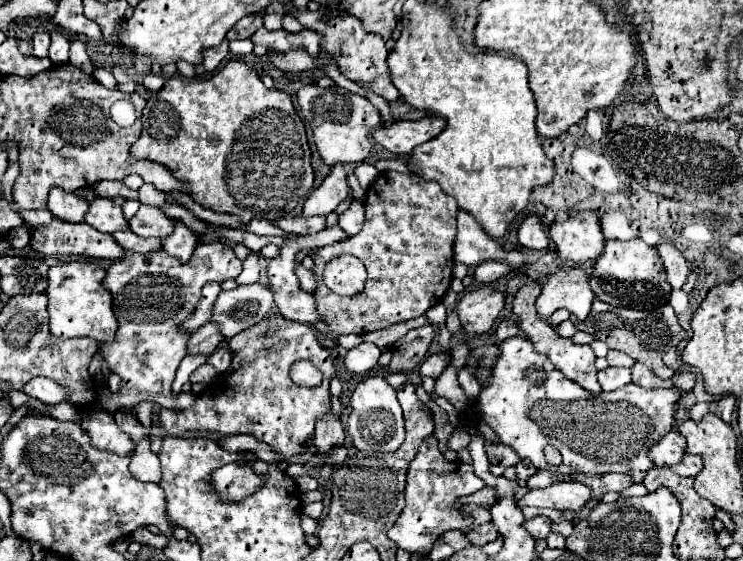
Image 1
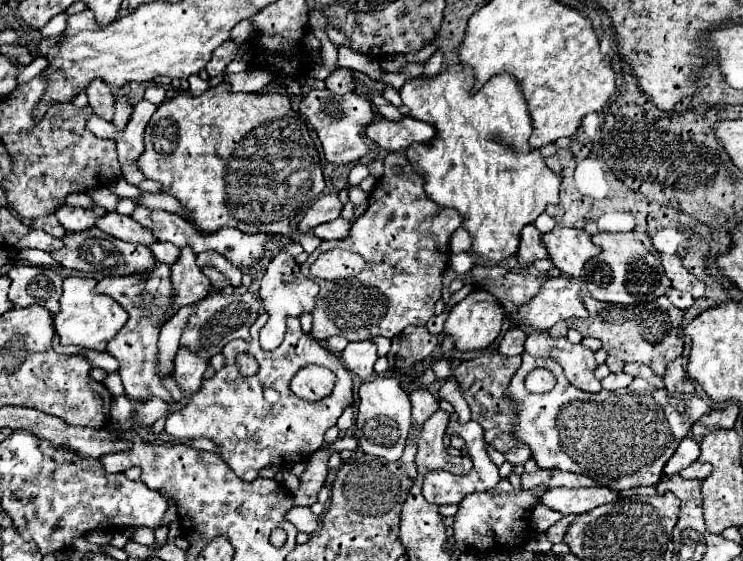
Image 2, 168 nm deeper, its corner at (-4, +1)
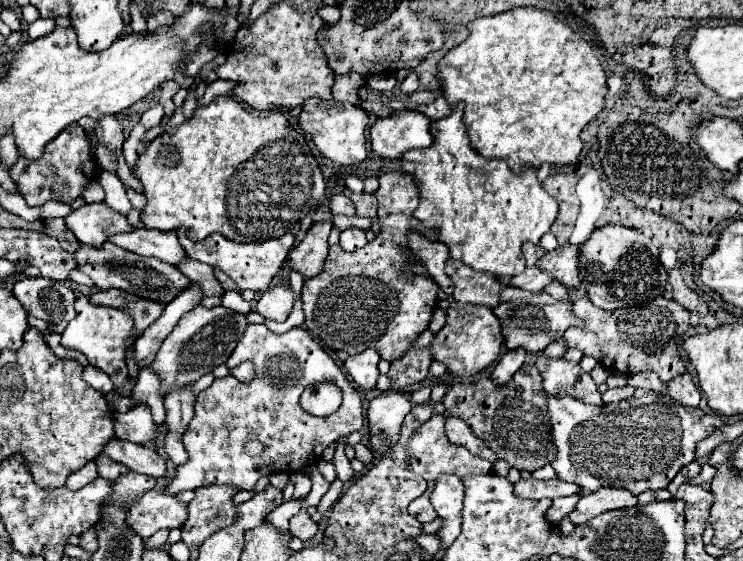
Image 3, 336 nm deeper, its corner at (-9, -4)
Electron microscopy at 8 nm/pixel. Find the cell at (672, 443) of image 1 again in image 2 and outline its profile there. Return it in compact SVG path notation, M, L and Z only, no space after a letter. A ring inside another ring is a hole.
M686 437L686 439L678 445L678 451L672 455L672 459L666 463L662 479L664 479L664 481L670 479L670 477L676 475L678 471L682 471L682 469L686 469L688 465L692 465L698 457L700 457L700 445L698 445L694 439Z

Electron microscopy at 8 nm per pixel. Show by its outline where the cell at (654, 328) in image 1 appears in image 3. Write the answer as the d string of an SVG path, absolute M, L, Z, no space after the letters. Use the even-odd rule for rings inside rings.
M663 296L657 298L657 304L651 302L643 308L619 308L613 312L599 310L581 298L573 302L573 312L585 320L583 328L569 328L563 338L567 348L579 348L584 356L593 356L605 368L621 374L637 374L641 370L653 370L661 380L669 382L673 376L685 372L685 362L681 358L681 344L689 328L689 312L681 308L675 300Z

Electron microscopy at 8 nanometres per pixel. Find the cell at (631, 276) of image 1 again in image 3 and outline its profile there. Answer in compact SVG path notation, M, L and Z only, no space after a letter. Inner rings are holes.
M603 226L581 244L579 276L587 286L589 300L603 310L627 308L631 304L647 304L665 292L667 270L659 260L659 248L639 230L625 226Z

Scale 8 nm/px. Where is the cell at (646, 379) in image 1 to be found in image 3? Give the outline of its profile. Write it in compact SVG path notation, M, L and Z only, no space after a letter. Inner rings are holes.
M639 372L627 378L627 384L633 388L649 388L659 394L667 394L667 384L655 372Z

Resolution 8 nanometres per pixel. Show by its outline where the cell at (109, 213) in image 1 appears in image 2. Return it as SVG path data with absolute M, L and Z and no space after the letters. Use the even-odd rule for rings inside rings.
M106 213L102 219L98 219L96 227L116 239L128 241L128 243L142 243L142 245L152 245L158 239L152 235L152 231L148 231L146 227L142 227L140 223L136 223L134 219L126 217L126 215L118 215L118 213Z

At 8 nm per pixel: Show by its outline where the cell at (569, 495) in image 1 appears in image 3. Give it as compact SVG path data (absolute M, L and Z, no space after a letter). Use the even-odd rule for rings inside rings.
M601 488L597 492L585 492L577 502L575 510L569 514L573 524L585 524L587 520L617 508L631 508L637 504L637 496L623 488Z

